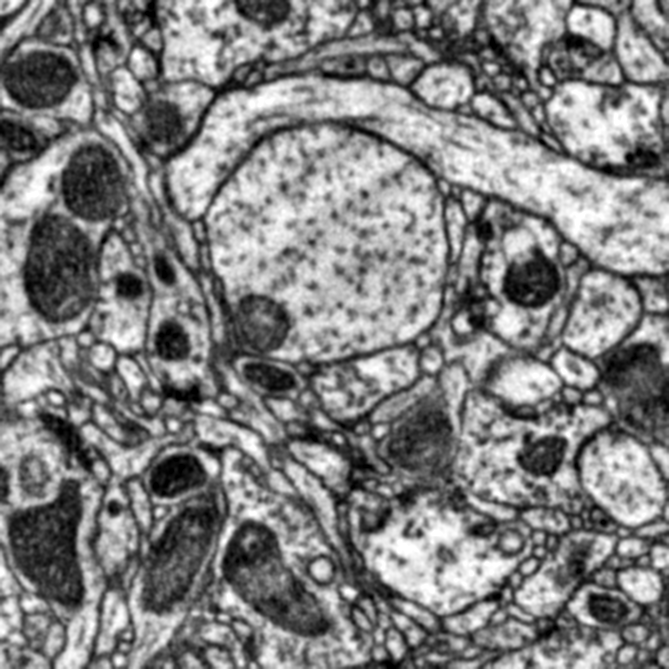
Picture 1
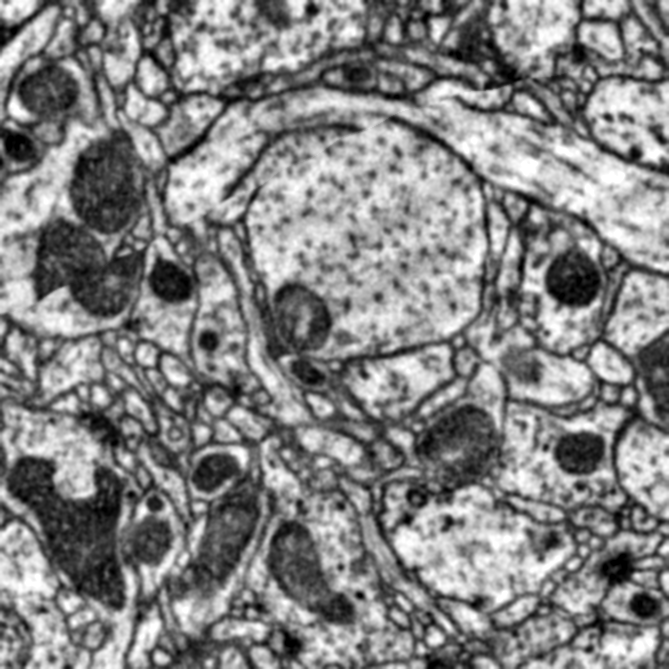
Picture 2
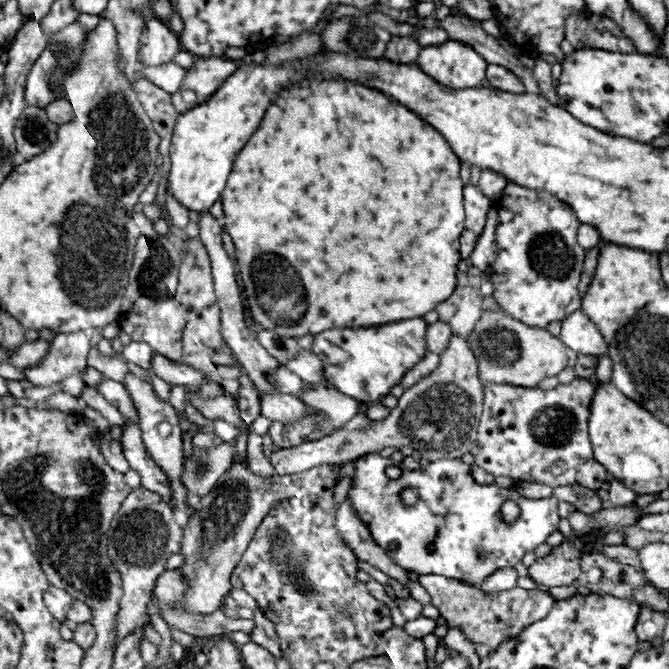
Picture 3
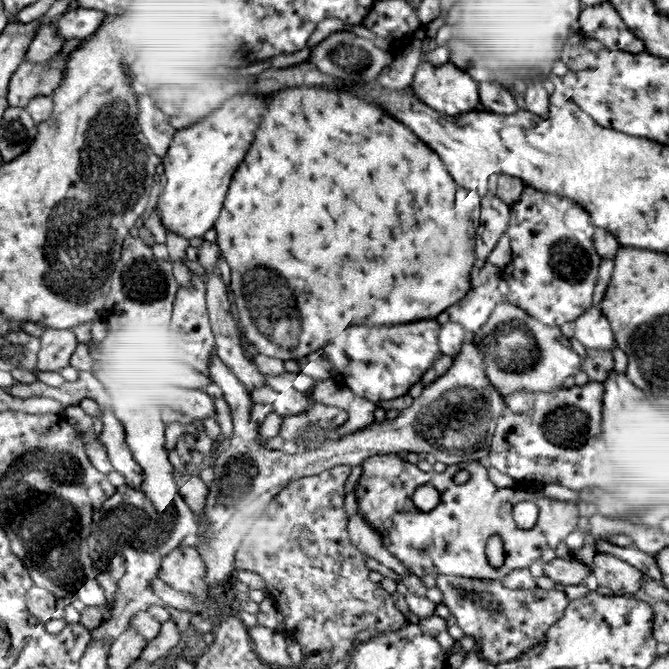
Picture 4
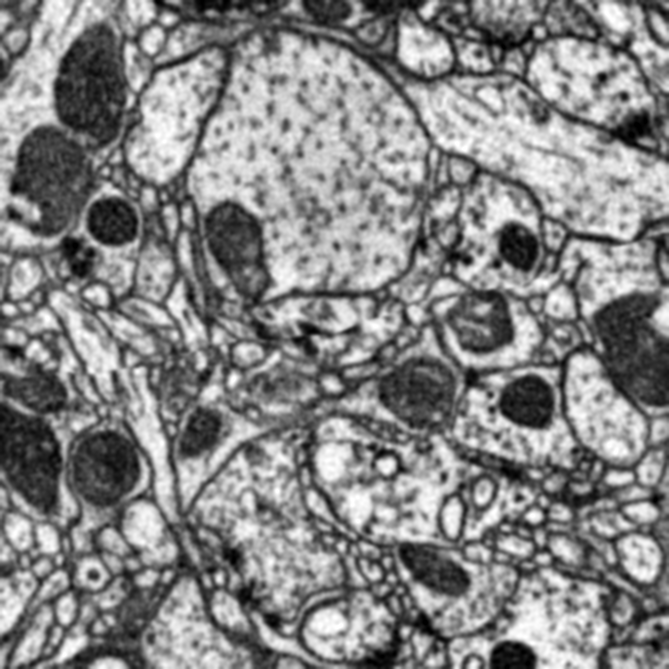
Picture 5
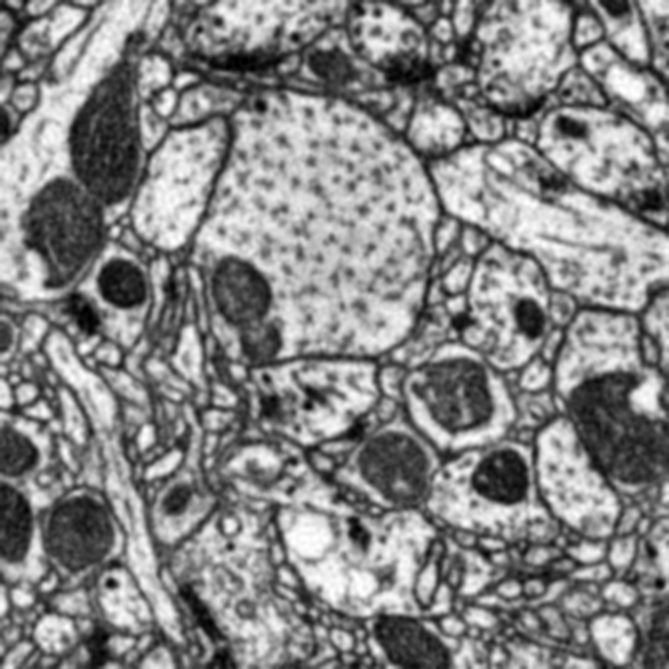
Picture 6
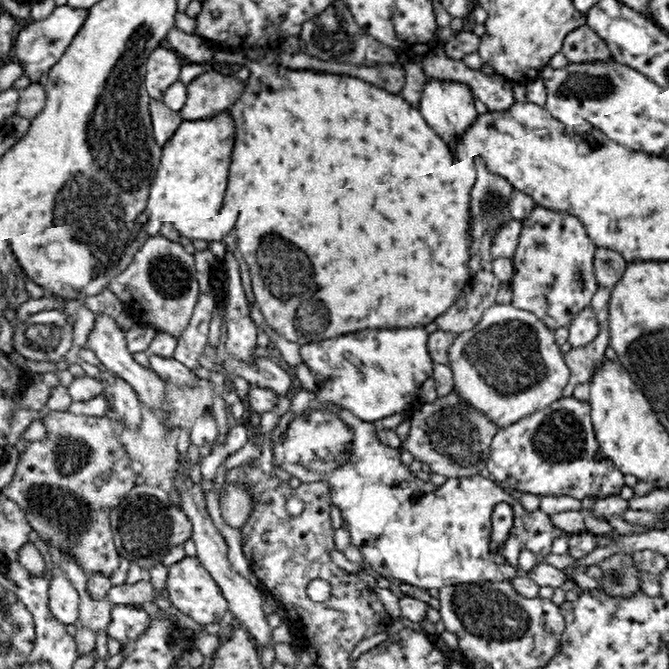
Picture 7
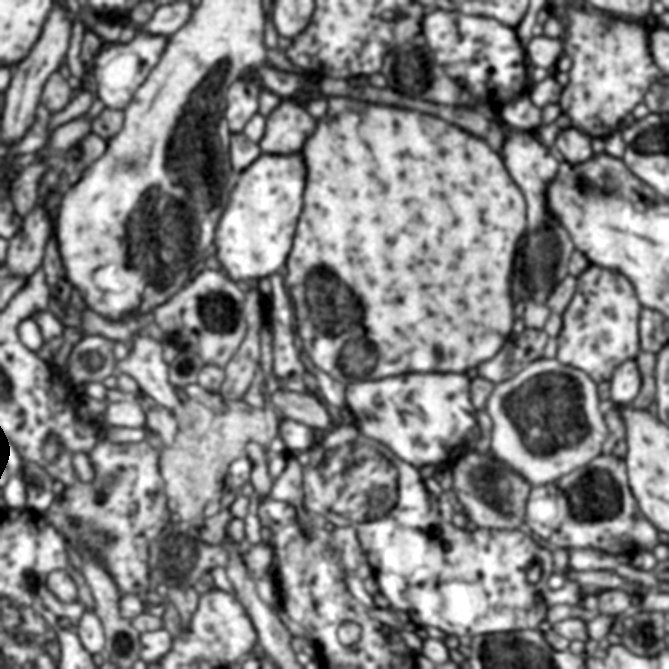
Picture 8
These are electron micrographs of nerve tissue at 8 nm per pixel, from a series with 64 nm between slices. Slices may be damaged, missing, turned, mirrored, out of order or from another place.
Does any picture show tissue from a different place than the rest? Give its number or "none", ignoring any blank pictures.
none

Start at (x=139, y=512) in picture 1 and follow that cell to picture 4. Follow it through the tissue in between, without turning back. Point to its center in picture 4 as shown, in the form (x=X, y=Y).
(x=113, y=436)

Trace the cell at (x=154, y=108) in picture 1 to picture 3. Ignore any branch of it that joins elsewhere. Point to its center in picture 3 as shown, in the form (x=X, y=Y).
(x=202, y=80)

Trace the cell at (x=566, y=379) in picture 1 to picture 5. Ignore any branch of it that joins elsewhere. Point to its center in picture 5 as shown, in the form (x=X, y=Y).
(x=560, y=304)

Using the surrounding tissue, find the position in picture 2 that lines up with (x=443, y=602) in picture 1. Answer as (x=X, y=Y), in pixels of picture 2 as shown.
(x=482, y=599)

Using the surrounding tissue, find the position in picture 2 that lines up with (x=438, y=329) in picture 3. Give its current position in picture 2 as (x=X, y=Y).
(x=461, y=355)

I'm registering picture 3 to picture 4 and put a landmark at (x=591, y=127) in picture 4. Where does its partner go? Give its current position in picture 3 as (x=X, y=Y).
(x=575, y=126)

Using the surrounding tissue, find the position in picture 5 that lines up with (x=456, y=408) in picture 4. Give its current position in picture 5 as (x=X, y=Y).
(x=421, y=376)

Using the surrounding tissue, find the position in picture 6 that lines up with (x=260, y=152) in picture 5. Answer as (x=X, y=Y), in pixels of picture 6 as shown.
(x=269, y=214)

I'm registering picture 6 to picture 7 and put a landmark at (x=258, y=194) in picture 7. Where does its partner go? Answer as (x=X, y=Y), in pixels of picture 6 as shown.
(x=240, y=209)

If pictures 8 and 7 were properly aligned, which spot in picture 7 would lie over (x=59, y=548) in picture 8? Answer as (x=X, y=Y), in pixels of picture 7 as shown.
(x=26, y=525)

